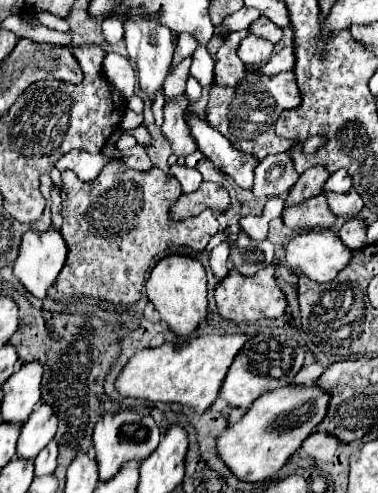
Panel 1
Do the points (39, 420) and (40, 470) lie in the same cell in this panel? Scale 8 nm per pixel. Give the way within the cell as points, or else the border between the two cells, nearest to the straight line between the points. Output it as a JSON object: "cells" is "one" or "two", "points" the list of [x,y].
{"cells":"two","points":[[34,461],[39,452],[54,439]]}

